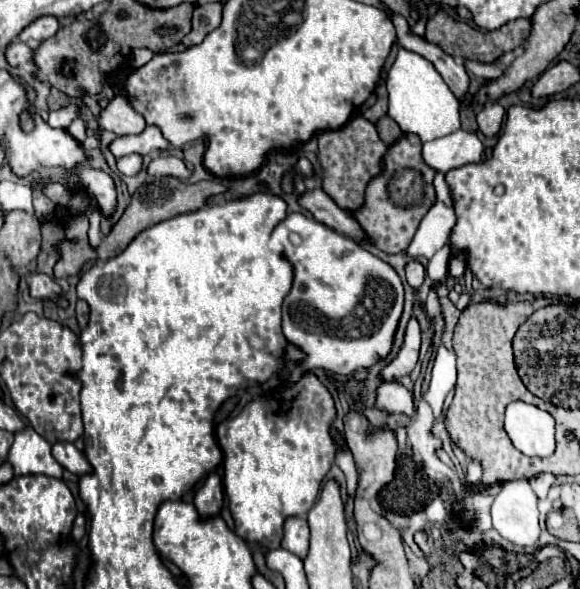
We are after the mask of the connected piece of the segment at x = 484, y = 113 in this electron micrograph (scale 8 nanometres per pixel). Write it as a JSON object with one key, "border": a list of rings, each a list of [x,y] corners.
{"border":[[[485,105],[477,115],[479,131],[485,137],[497,135],[501,129],[501,123],[503,123],[503,115],[505,115],[505,109],[501,105]]]}

